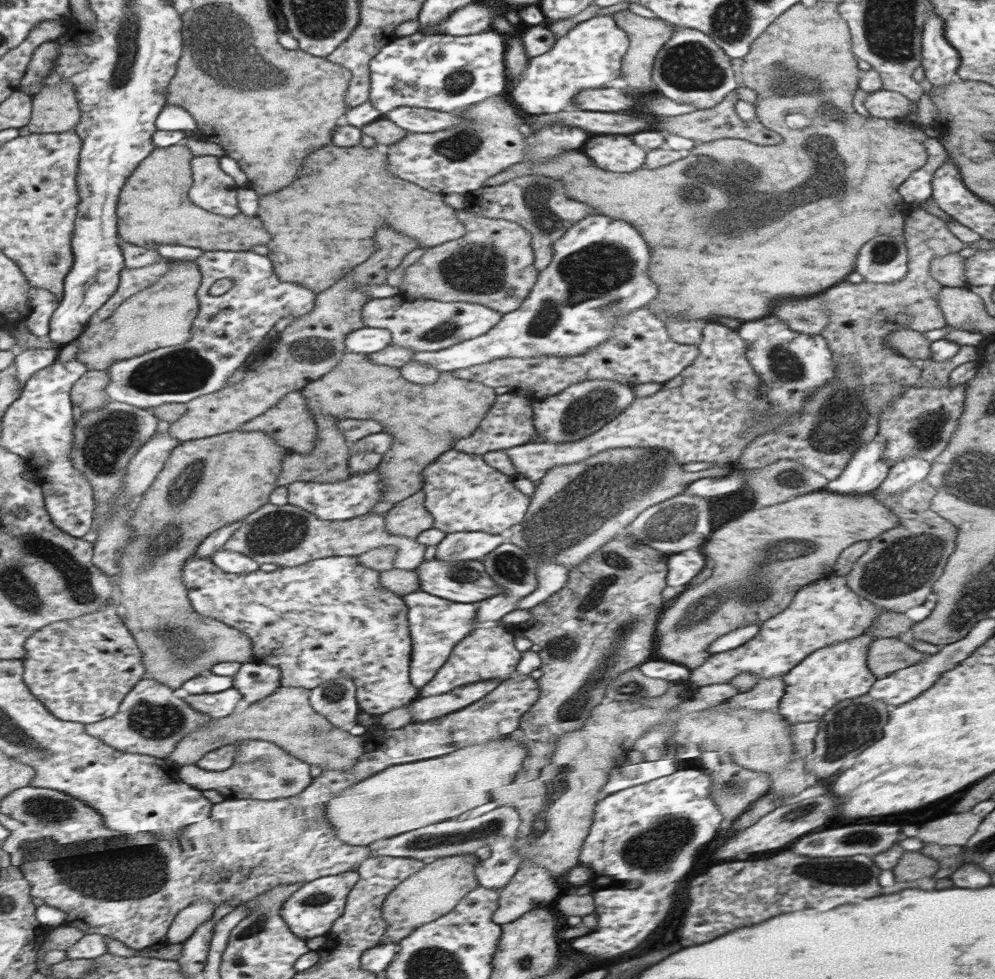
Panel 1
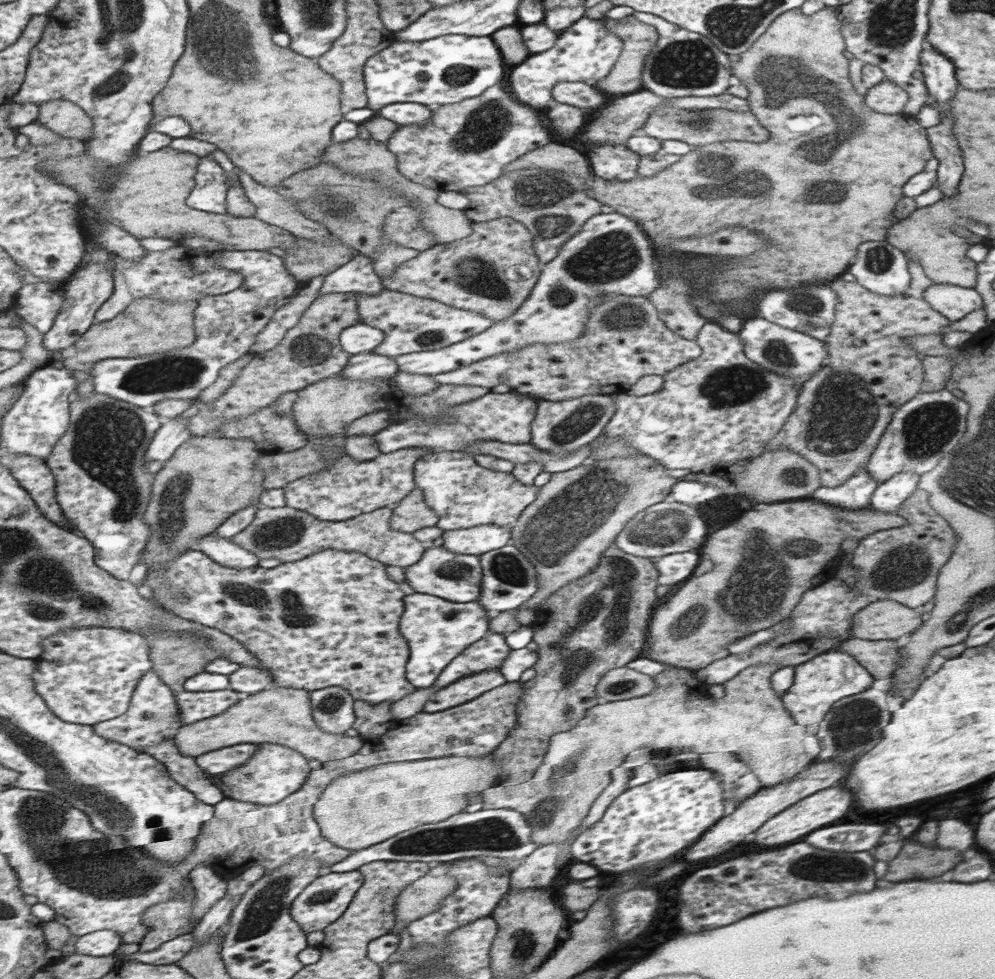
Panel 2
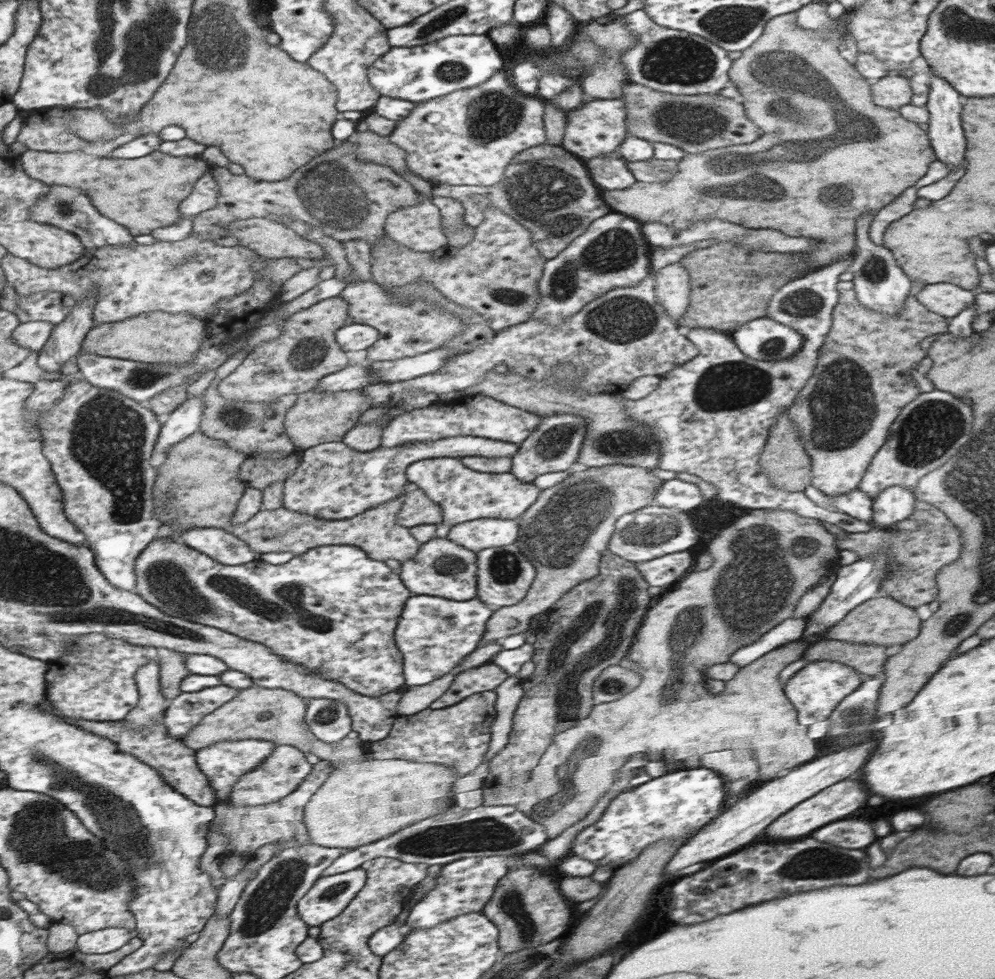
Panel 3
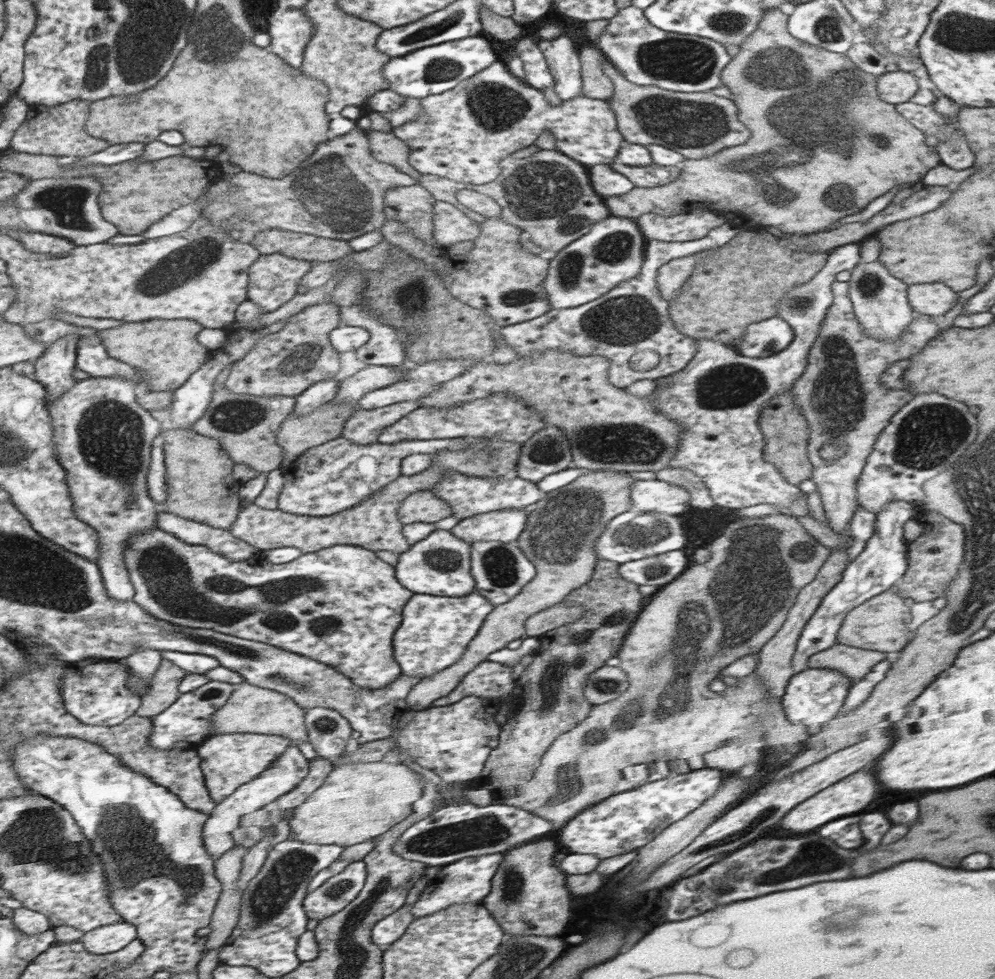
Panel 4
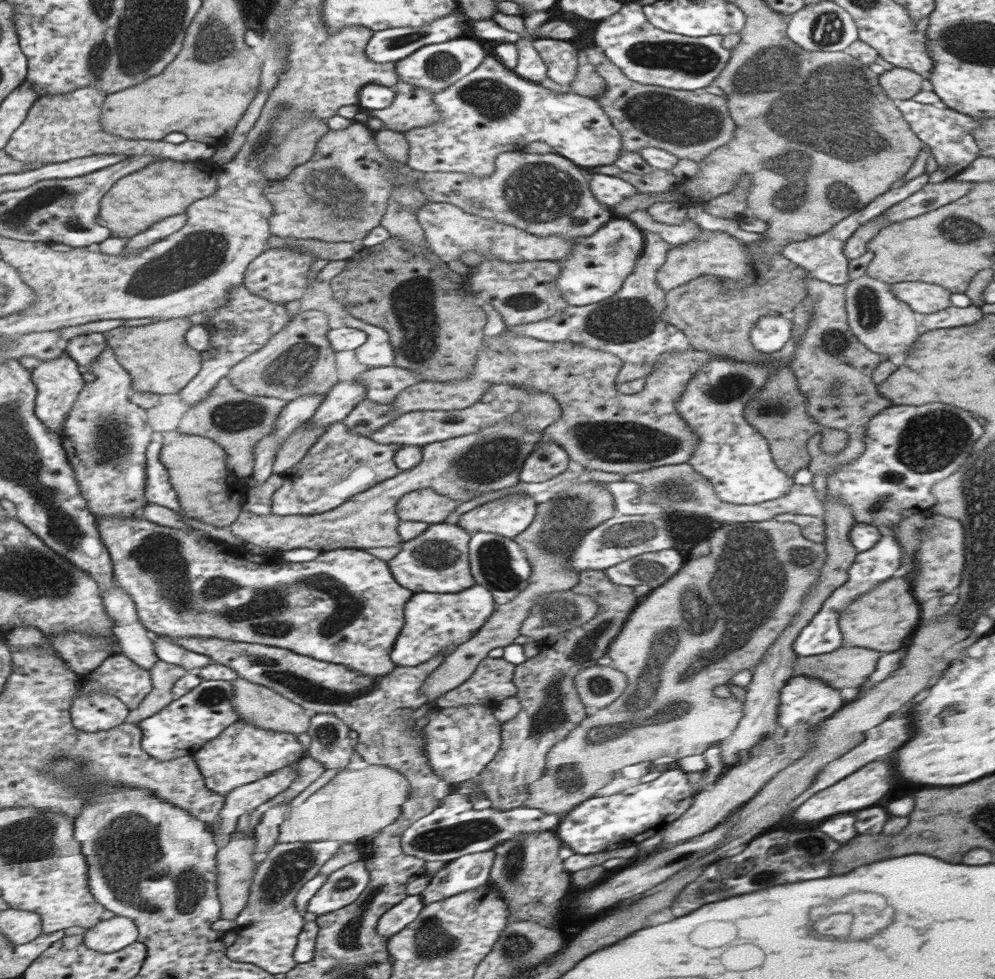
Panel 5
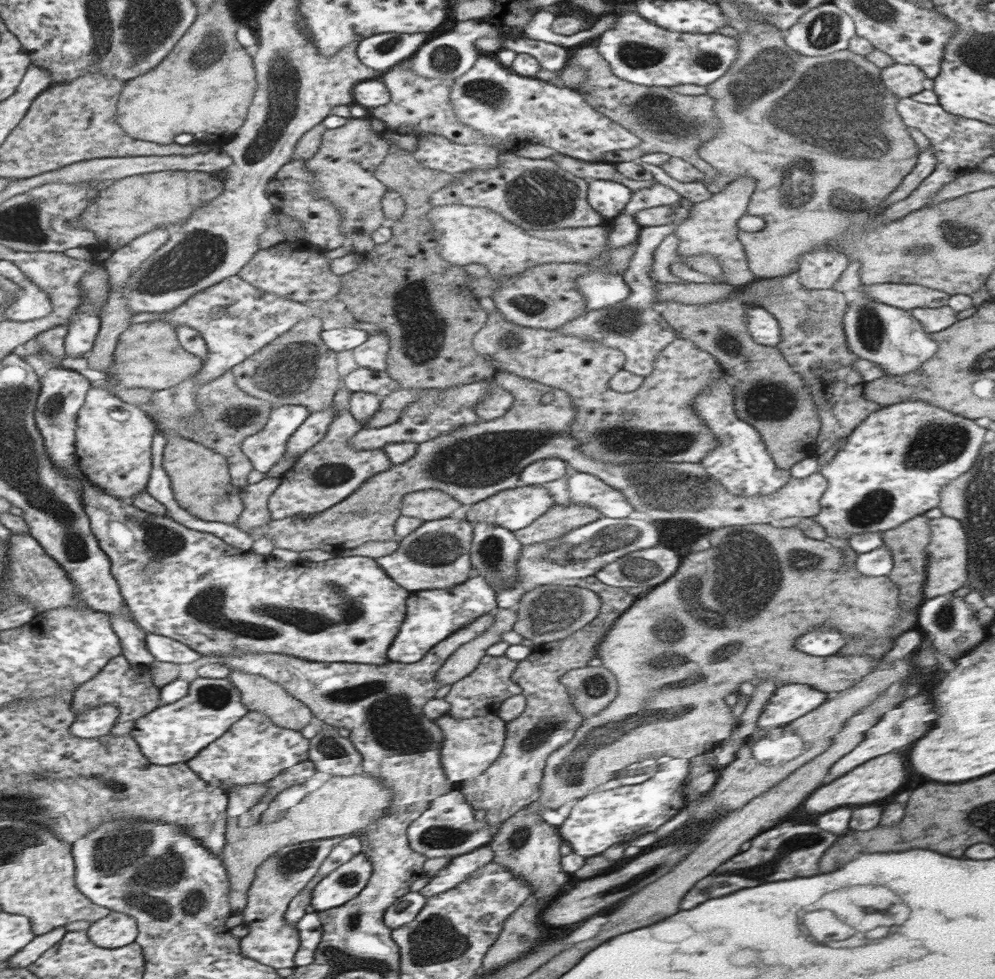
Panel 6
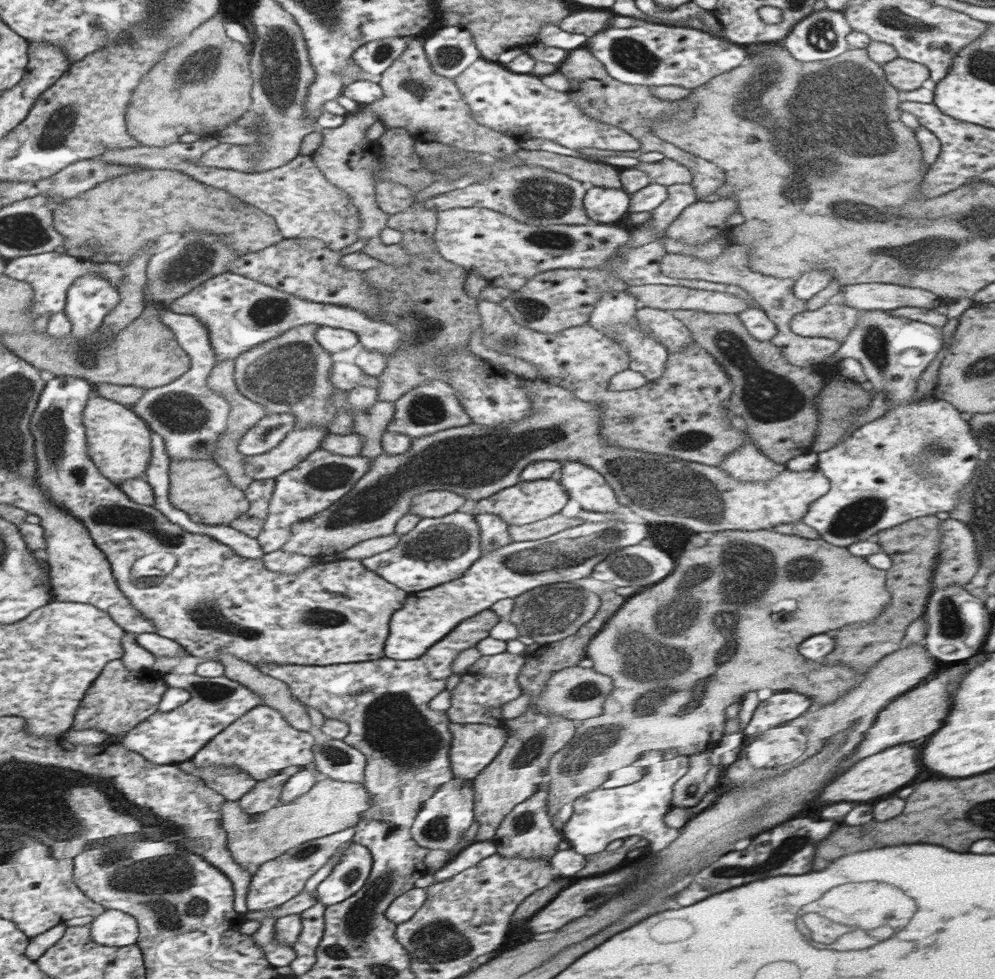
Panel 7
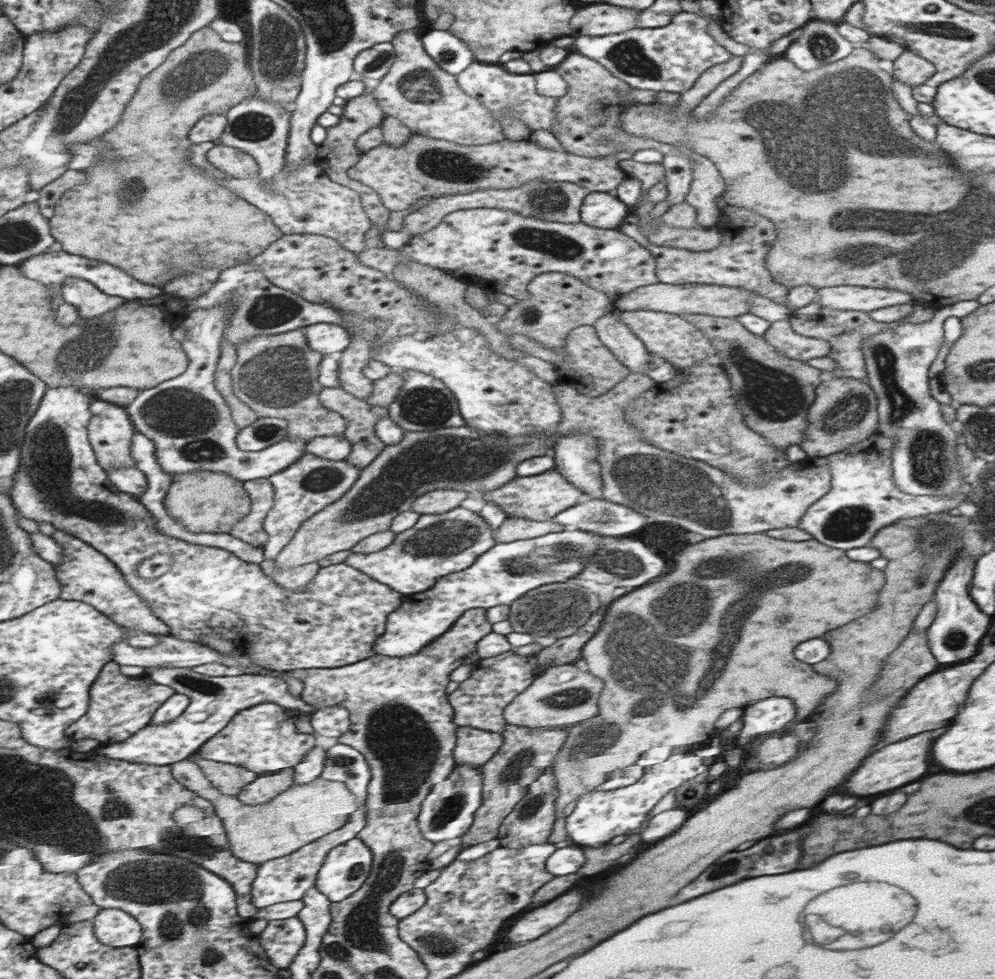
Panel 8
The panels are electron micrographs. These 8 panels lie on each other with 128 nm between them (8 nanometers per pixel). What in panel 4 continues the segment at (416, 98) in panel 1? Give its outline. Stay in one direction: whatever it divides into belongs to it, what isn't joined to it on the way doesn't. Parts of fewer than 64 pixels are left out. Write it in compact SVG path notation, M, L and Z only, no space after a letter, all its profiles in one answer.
M477 34L461 40L424 46L404 56L393 57L384 67L383 75L389 83L389 88L399 96L424 99L425 96L441 94L458 86L465 79L472 78L473 75L492 66L493 60L495 52L491 50L489 42L479 38Z

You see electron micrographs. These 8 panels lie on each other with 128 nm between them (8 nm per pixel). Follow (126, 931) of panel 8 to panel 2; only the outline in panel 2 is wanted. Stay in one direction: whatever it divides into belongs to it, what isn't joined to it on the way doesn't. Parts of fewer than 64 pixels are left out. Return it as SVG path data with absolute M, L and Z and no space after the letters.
M100 930L80 936L76 943L76 955L105 957L114 953L124 944L117 931Z

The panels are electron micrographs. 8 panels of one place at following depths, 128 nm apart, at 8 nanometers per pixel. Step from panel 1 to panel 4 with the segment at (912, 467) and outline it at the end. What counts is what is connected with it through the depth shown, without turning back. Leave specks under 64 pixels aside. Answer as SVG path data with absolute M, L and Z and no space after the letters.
M895 500L895 502L885 504L885 507L881 508L881 512L874 515L876 517L876 522L873 524L874 534L869 538L863 550L848 562L844 568L843 578L821 598L815 612L801 629L795 652L791 656L791 669L796 671L805 668L807 658L811 654L827 650L829 646L833 646L836 643L836 634L843 617L862 602L880 592L891 589L898 581L907 565L905 553L907 543L903 540L902 526L906 520L917 515L920 510L915 504Z

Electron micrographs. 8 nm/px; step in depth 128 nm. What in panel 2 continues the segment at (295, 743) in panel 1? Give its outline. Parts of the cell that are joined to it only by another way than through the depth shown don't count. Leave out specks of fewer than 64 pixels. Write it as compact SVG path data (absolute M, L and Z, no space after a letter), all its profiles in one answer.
M279 686L245 696L220 715L183 726L174 739L182 753L195 758L236 744L273 743L298 750L308 759L315 759L320 763L349 758L366 741L359 736L325 732L313 716L312 692Z

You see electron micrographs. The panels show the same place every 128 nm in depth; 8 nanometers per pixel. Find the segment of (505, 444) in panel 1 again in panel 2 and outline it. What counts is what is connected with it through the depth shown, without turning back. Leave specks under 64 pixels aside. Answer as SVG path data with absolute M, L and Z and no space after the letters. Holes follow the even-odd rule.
M507 392L506 394L483 394L476 400L457 404L446 410L448 421L424 422L424 420L404 420L391 423L385 429L373 434L382 454L417 446L459 451L469 443L494 442L509 444L530 443L532 421L535 419L537 404L531 397ZM450 421L450 422L449 422Z

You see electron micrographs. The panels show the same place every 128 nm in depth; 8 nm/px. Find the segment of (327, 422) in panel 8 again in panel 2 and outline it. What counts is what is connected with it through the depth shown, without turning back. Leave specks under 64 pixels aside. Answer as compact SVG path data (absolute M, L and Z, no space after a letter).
M333 292L317 296L276 348L253 355L252 362L244 368L221 398L215 400L212 405L195 399L198 412L188 419L192 435L218 435L224 422L256 414L263 408L271 407L286 393L299 392L311 384L331 378L345 370L349 364L350 354L340 345L340 336L346 328L357 322L360 321L354 293Z

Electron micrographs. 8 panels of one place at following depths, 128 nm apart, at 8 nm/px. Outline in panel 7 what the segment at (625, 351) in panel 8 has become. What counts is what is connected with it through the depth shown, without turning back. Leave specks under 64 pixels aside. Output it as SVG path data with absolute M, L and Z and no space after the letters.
M626 291L601 292L587 324L604 334L604 329L609 324L633 322L637 309L635 304L635 298L629 296Z

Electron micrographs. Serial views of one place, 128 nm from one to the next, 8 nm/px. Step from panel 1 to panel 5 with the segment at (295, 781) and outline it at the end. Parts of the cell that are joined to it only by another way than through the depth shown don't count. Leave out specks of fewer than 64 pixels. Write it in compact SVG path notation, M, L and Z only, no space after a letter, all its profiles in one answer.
M293 763L287 768L273 772L271 776L231 791L226 796L224 810L221 811L221 824L217 824L217 829L213 831L217 844L222 847L231 841L241 816L256 811L267 800L289 790L293 781L297 780L296 768L297 763Z

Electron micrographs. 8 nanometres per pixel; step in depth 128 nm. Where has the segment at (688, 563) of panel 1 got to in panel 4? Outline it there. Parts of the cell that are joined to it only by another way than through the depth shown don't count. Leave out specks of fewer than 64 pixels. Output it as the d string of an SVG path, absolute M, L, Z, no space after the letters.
M682 549L627 561L620 564L619 572L627 581L641 586L663 586L688 566Z

